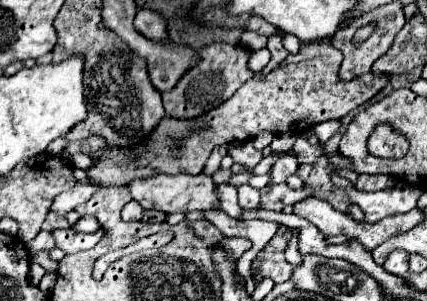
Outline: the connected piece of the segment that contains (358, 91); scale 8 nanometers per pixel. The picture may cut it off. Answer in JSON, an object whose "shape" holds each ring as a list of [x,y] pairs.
{"shape":[[[328,43],[306,45],[300,49],[300,53],[288,55],[268,75],[258,73],[248,79],[228,101],[224,101],[224,105],[212,109],[212,113],[206,113],[204,117],[196,117],[192,121],[176,121],[164,117],[144,143],[132,149],[108,149],[100,153],[92,169],[88,171],[88,177],[98,181],[100,185],[126,185],[136,177],[154,175],[154,169],[168,175],[176,175],[182,171],[198,175],[216,145],[248,141],[262,131],[296,133],[322,121],[342,119],[358,105],[372,99],[390,81],[390,75],[384,77],[372,71],[352,81],[340,81],[338,67],[342,63],[342,57],[342,51]]]}

